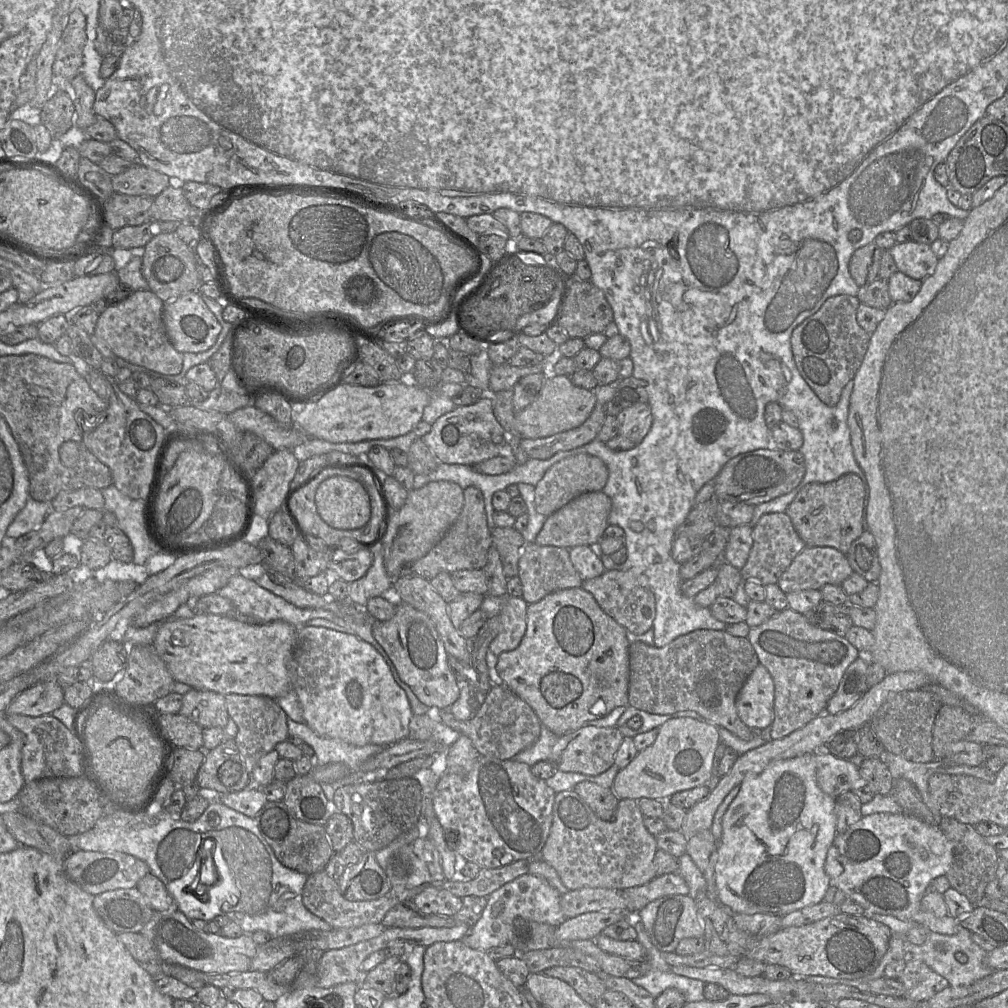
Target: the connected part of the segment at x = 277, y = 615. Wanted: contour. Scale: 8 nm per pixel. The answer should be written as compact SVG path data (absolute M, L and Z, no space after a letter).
M239 573L234 574L228 580L227 584L220 588L216 593L229 599L239 613L254 620L250 621L250 623L262 624L280 620L287 622L294 627L301 627L311 619L325 618L335 624L346 626L344 620L330 611L317 608L299 608L260 586L254 580L245 578Z

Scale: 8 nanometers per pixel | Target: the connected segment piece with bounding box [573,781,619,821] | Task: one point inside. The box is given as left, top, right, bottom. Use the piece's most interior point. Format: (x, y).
(603, 801)

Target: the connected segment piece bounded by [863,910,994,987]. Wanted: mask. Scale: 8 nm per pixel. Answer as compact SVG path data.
M866 910L863 915L888 926L893 935L901 936L904 939L906 953L910 952L914 957L923 960L934 972L944 977L953 987L973 984L994 972L987 965L988 952L977 945L972 939L972 932L962 926L954 935L929 932L923 944L915 945L907 940L908 931L918 925L915 922L902 921L890 915L873 914Z

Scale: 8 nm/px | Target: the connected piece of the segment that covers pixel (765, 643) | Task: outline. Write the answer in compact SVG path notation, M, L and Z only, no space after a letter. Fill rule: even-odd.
M790 608L776 612L763 624L751 628L747 638L757 654L759 663L768 670L774 682L774 719L770 732L772 740L790 735L822 713L826 713L827 703L837 691L847 668L860 657L860 651L845 637L812 625L805 615Z

